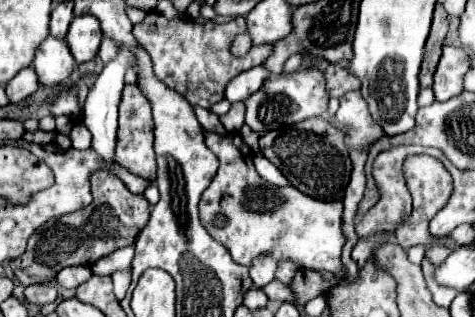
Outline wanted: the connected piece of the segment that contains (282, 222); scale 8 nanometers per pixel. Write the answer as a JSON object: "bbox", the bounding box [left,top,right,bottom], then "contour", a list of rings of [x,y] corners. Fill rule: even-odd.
{"bbox":[199,131,345,273],"contour":[[[205,131],[205,145],[217,155],[219,171],[213,177],[211,185],[201,195],[201,207],[199,207],[201,223],[207,227],[207,231],[213,239],[227,245],[235,263],[239,263],[243,267],[251,267],[253,259],[257,259],[259,255],[271,255],[277,263],[291,261],[299,269],[307,269],[307,271],[337,273],[343,267],[341,247],[343,247],[345,237],[341,233],[341,211],[343,211],[341,201],[317,201],[317,199],[303,195],[301,191],[297,191],[291,185],[277,187],[277,185],[265,183],[263,177],[259,177],[259,173],[255,171],[253,151],[243,143],[239,133],[219,135],[215,131]],[[217,217],[225,219],[223,227],[213,225],[213,221]]]}

